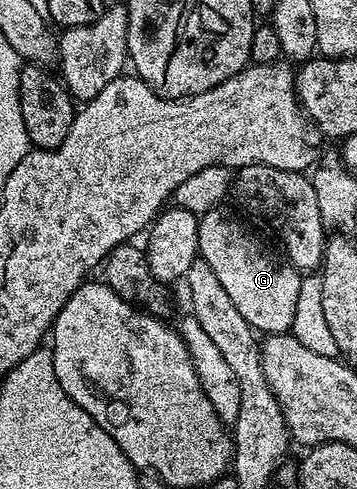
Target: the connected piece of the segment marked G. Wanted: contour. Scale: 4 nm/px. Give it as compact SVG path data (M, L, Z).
M213 210L203 213L199 217L200 229L198 230L198 256L214 270L218 282L222 282L226 294L234 301L238 314L246 318L246 322L260 334L273 332L288 332L294 322L294 310L298 310L298 294L300 293L301 273L293 264L288 263L283 255L275 256L272 252L264 252L264 244L243 224L232 216L227 216L224 210Z

